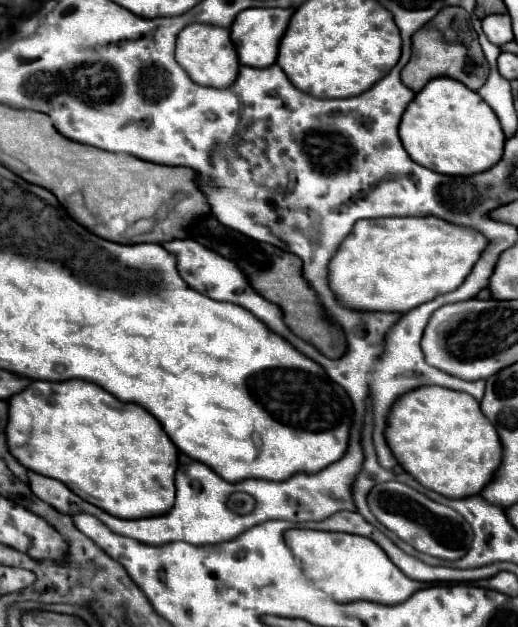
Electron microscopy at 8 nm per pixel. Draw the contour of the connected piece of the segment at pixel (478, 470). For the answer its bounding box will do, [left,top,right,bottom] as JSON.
[386,385,502,497]

